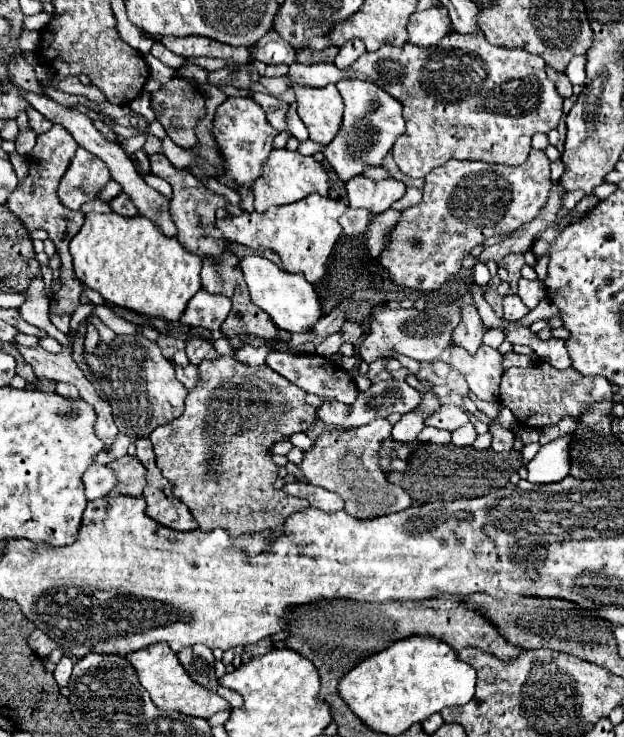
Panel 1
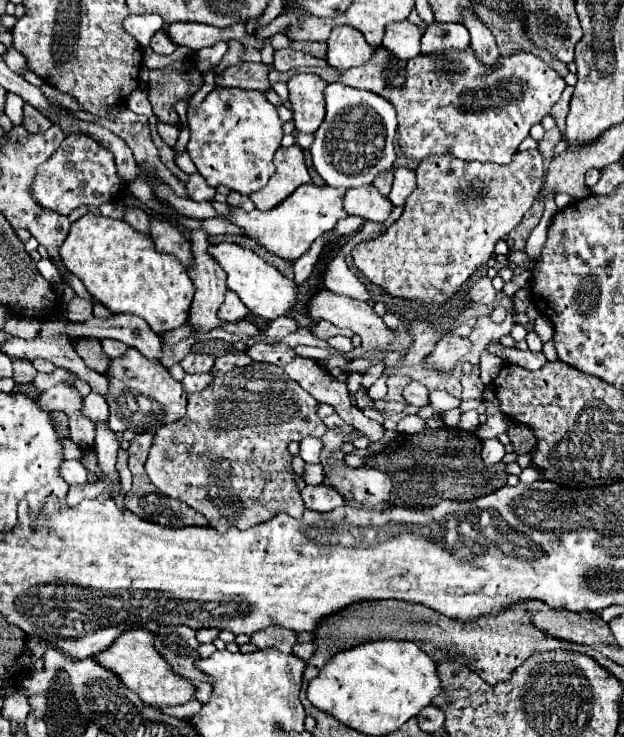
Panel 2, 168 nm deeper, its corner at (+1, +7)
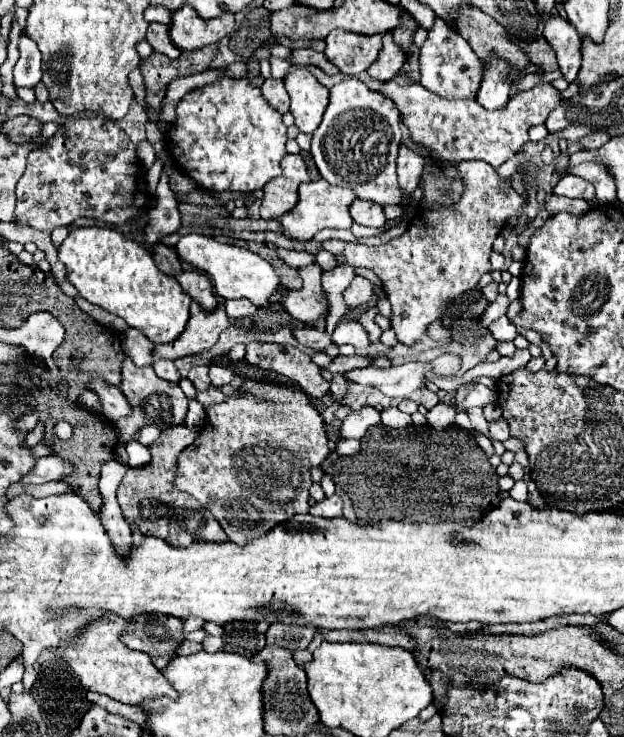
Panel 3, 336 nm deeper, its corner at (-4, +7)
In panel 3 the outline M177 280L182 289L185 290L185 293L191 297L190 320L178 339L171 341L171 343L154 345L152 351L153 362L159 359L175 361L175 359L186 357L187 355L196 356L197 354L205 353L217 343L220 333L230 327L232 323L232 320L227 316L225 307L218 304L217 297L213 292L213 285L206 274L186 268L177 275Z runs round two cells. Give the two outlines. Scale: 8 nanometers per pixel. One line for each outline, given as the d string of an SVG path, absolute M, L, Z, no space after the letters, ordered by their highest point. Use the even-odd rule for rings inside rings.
M186 268L177 275L177 280L185 293L189 294L191 300L196 301L204 313L213 313L218 301L213 292L213 285L206 274Z
M191 300L190 320L184 332L171 343L155 344L152 351L153 362L159 359L175 361L187 355L205 353L217 343L220 333L230 327L231 323L223 305L218 304L213 313L206 314L196 301Z

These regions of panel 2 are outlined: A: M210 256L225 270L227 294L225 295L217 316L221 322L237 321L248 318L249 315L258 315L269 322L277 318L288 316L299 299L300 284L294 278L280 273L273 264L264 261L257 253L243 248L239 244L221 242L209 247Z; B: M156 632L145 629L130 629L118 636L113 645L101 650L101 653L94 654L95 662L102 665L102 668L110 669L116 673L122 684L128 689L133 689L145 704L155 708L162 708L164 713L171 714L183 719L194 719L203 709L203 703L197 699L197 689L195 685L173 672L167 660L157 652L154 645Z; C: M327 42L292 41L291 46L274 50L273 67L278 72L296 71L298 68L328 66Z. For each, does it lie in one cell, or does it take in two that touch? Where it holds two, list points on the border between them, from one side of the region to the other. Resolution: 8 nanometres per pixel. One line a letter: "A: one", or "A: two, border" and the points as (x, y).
A: two, border (228, 290), (232, 290), (240, 298), (250, 313)
B: two, border (196, 700), (190, 700), (174, 706), (161, 707)
C: two, border (289, 46), (307, 52), (325, 59)

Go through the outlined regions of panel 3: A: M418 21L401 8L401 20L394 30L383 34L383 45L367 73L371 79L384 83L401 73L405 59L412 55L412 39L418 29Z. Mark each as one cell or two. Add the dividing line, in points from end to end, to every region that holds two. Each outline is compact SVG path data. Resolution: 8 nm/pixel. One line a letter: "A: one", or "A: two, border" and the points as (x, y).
A: two, border (391, 31), (393, 42), (404, 54), (405, 58)

